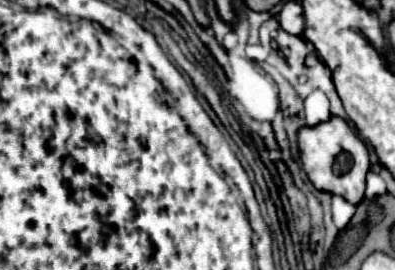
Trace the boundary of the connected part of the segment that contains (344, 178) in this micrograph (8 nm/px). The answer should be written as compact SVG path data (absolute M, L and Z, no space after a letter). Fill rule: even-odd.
M332 116L328 122L322 122L312 128L302 128L298 132L298 148L300 148L302 166L304 166L310 182L316 186L316 190L338 194L338 196L346 198L350 204L360 204L360 200L364 198L366 174L368 174L371 164L366 144L352 132L352 128L346 124L346 120ZM342 152L350 154L352 166L348 172L336 174L334 162L336 162L336 156Z

